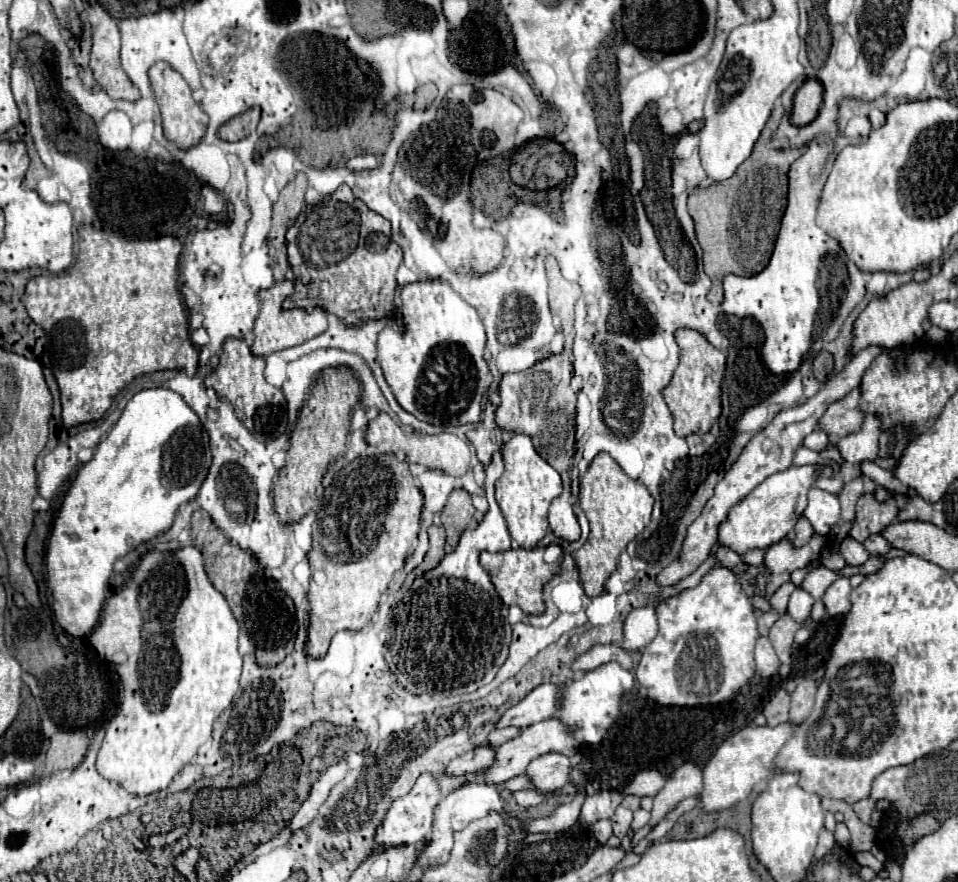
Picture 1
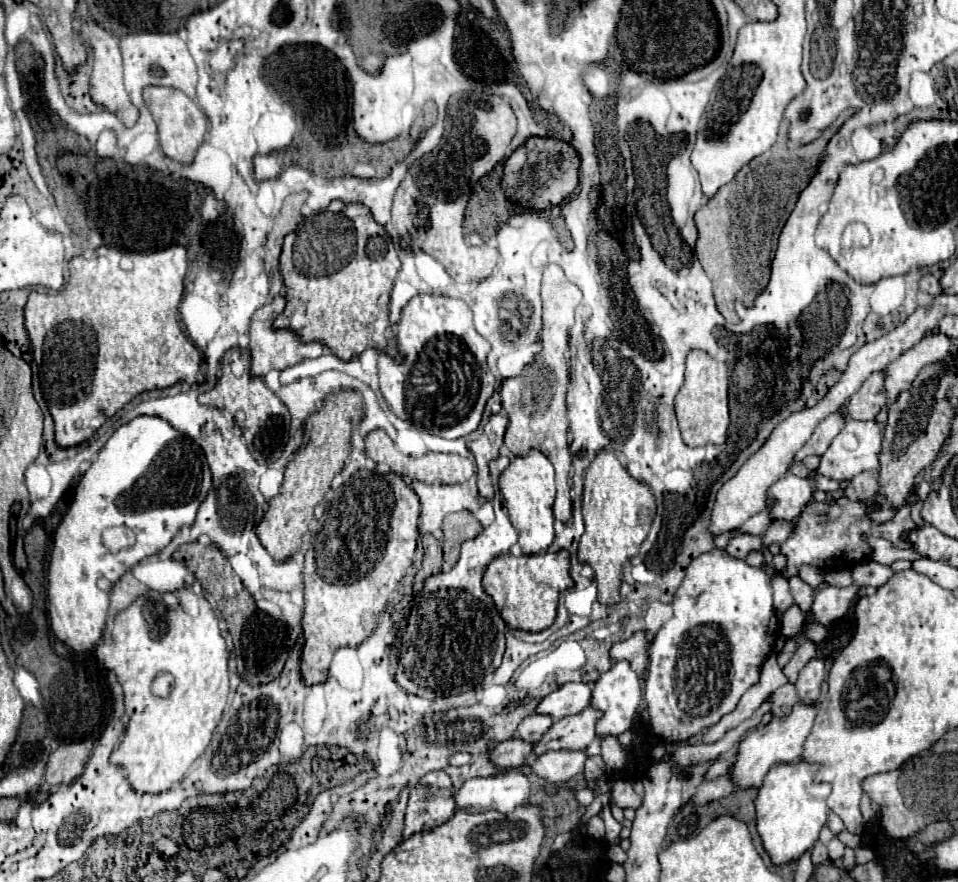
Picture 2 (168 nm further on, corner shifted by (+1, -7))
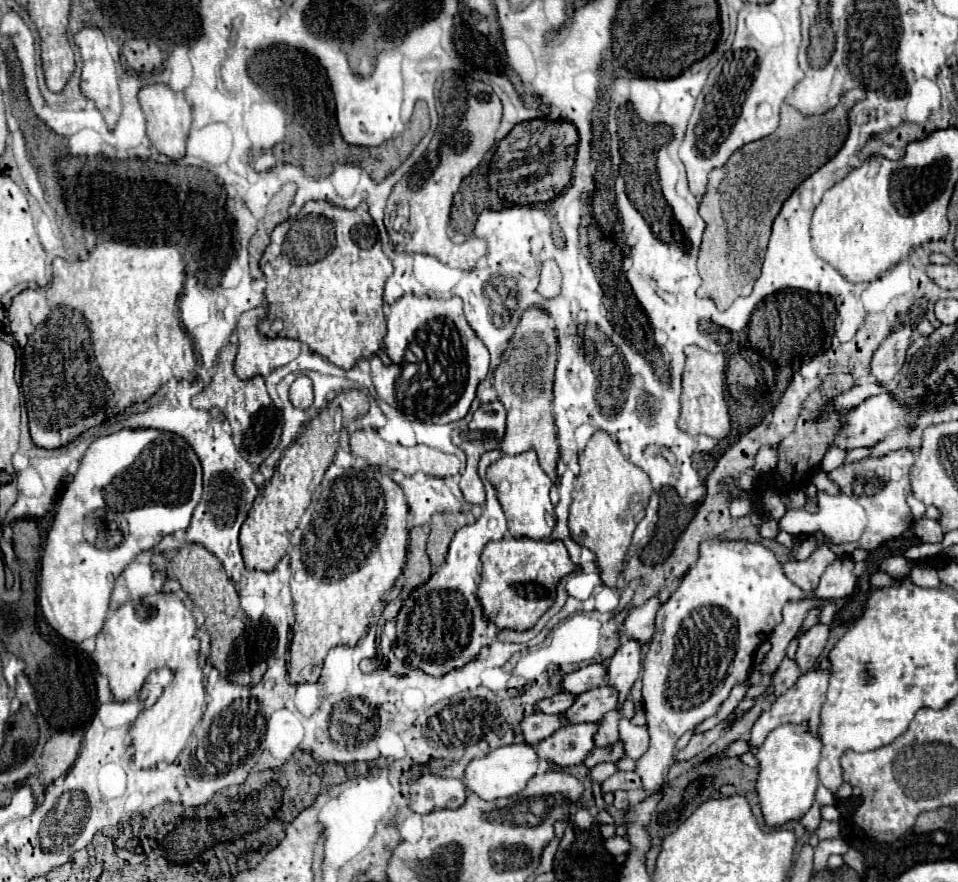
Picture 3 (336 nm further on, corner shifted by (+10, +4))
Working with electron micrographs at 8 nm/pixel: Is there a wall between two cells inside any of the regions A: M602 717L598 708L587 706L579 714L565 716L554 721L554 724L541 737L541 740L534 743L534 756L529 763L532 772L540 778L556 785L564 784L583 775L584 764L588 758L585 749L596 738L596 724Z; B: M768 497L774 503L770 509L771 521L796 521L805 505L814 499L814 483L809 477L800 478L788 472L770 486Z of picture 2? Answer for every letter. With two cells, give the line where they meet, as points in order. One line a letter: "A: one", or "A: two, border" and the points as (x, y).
A: two, border (584, 750), (549, 749), (534, 756)
B: one

